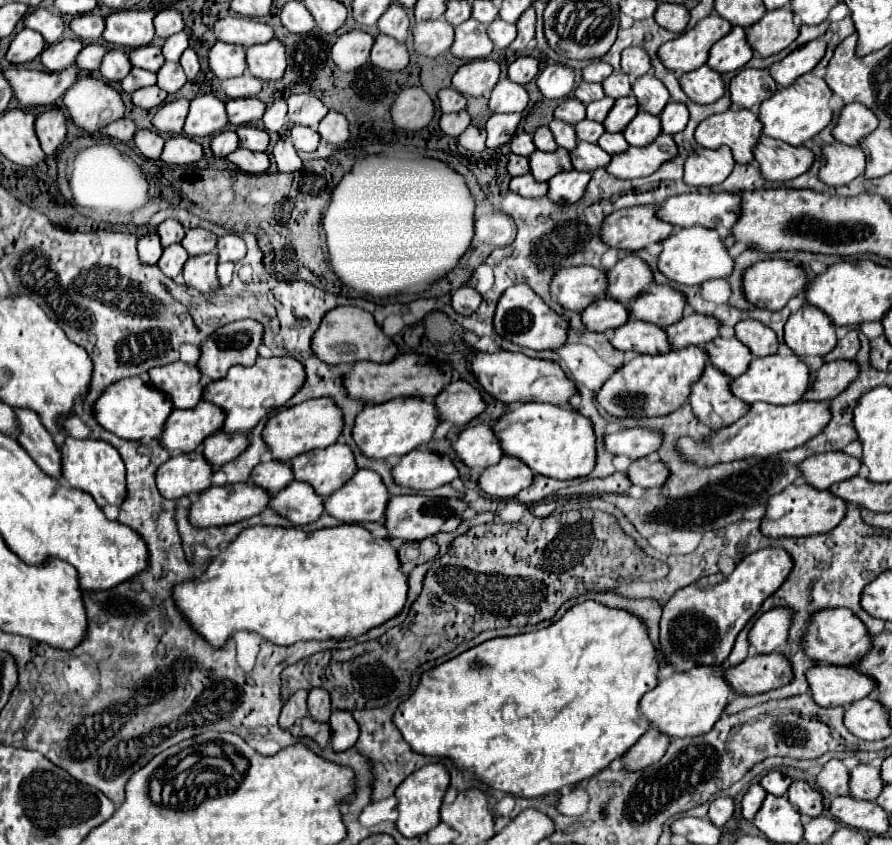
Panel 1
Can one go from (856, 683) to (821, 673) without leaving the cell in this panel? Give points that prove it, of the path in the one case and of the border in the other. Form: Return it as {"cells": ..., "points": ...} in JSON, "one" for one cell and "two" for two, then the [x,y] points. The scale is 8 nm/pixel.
{"cells":"one","points":[[839,679]]}

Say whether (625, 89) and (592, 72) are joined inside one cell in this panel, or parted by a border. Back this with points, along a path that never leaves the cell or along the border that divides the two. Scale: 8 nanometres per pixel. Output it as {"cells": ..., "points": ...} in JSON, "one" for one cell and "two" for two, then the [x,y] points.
{"cells":"two","points":[[601,84],[607,77],[611,76],[611,73],[614,70]]}

